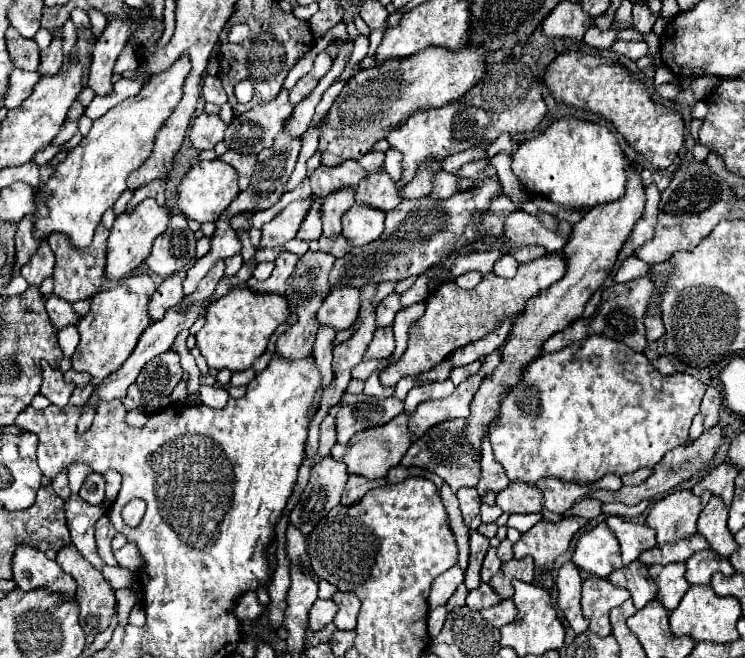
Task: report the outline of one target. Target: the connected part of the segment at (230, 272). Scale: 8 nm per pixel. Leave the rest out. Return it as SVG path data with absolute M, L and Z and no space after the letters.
M239 253L225 259L225 277L235 277L237 271L241 269L241 265L243 265L243 257Z

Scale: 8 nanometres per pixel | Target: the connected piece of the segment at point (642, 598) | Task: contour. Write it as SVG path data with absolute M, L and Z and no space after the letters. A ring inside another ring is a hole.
M633 561L629 567L621 567L607 577L615 587L623 587L631 593L631 599L637 609L645 607L657 597L657 587L647 573L647 567L639 561ZM623 581L623 583L621 583Z

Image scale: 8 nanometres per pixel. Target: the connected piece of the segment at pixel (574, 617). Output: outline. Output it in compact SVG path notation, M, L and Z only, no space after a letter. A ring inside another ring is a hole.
M565 563L559 569L557 575L557 591L559 591L559 599L557 605L563 611L565 619L569 621L569 625L573 627L573 631L579 635L583 631L587 631L589 623L581 613L581 575L579 569L573 563Z

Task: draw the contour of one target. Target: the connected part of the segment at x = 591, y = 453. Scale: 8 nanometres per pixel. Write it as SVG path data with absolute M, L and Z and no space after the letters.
M589 335L557 353L545 353L525 367L521 381L501 397L499 413L489 427L489 441L509 481L535 485L539 479L555 477L569 483L595 483L607 473L621 477L643 467L651 469L667 451L685 443L703 395L705 383L693 375L661 375L643 353L603 335Z

